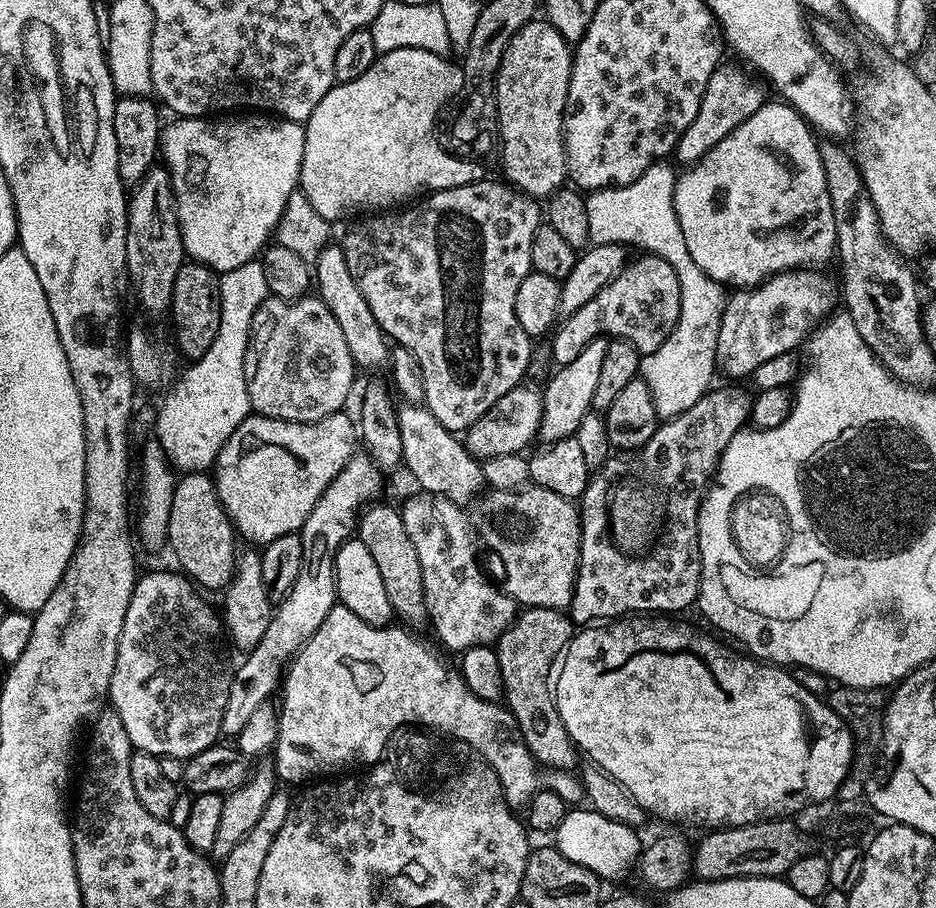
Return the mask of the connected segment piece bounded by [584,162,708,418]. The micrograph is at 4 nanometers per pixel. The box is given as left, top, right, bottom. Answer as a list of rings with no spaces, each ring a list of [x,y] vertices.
[[[657,162],[634,182],[593,191],[584,201],[586,218],[590,218],[592,244],[644,248],[640,250],[670,262],[674,274],[678,274],[680,317],[676,328],[658,350],[640,361],[640,376],[652,390],[656,414],[660,418],[682,415],[705,394],[700,390],[700,344],[708,344],[708,340],[700,340],[700,312],[708,312],[708,275],[698,262],[694,262],[686,247],[686,238],[682,238],[682,226],[674,206],[677,179],[677,173],[672,173],[668,162]]]

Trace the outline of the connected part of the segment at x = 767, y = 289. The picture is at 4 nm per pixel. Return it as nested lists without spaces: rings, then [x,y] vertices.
[[[816,270],[780,272],[751,290],[733,291],[733,296],[727,297],[721,314],[716,368],[728,376],[748,378],[770,358],[791,353],[800,343],[801,347],[813,331],[814,324],[832,310],[832,288],[827,278],[820,274]]]

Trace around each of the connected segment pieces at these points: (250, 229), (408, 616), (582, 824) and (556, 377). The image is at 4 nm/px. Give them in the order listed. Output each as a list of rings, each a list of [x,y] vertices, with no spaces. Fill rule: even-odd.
[[[180,118],[172,124],[163,129],[162,132],[162,160],[168,169],[168,175],[172,178],[172,193],[176,196],[176,217],[180,219],[180,237],[184,243],[184,251],[195,263],[204,264],[207,268],[211,268],[217,274],[223,274],[234,270],[238,266],[242,266],[246,262],[257,259],[263,253],[266,245],[273,239],[274,233],[279,226],[280,219],[283,216],[283,211],[286,210],[287,199],[290,198],[292,192],[297,191],[300,183],[300,167],[302,166],[302,154],[304,153],[304,124],[283,118],[268,118],[272,120],[220,120],[224,118]]]
[[[372,502],[359,513],[358,538],[366,542],[370,555],[382,573],[382,582],[386,585],[386,598],[390,598],[390,606],[397,617],[404,620],[424,620],[428,611],[424,605],[424,583],[422,582],[422,568],[418,566],[418,554],[414,551],[414,542],[410,542],[410,534],[406,534],[404,518],[399,507],[391,508],[388,504]]]
[[[573,807],[562,818],[560,827],[554,833],[555,847],[570,862],[590,870],[595,876],[607,878],[616,876],[624,871],[639,857],[642,851],[642,843],[633,829],[626,827],[622,822],[614,822],[602,814],[593,812],[591,807]]]
[[[607,335],[595,336],[574,358],[574,362],[559,365],[556,373],[548,380],[548,386],[544,386],[542,395],[544,397],[543,416],[540,419],[539,439],[544,442],[561,440],[566,436],[575,436],[578,430],[578,422],[588,411],[593,409],[592,399],[600,377],[602,362],[606,355],[606,346],[609,337]]]

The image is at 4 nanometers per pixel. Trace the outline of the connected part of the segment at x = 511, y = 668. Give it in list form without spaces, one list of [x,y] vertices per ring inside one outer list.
[[[525,607],[495,645],[498,666],[502,666],[506,707],[514,714],[537,765],[548,770],[572,770],[582,760],[580,749],[570,738],[556,709],[554,673],[574,635],[573,621],[571,624],[564,615],[558,608]]]

